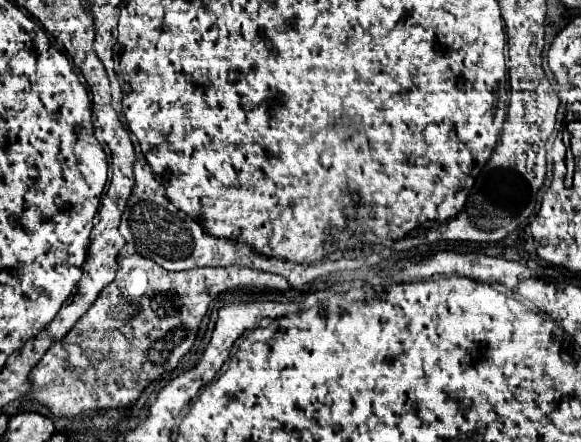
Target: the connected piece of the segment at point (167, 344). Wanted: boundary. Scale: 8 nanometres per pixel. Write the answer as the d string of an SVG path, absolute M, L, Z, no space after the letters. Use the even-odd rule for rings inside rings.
M125 243L119 251L117 265L115 281L99 293L97 301L77 321L73 331L49 349L47 357L29 375L29 399L45 405L55 417L81 419L87 425L103 411L131 407L143 389L163 375L165 365L177 365L191 351L201 319L221 291L237 287L291 289L281 275L237 265L171 273L139 257L131 243ZM69 343L77 343L81 355L75 357L75 347L67 349ZM99 343L103 349L97 349Z

